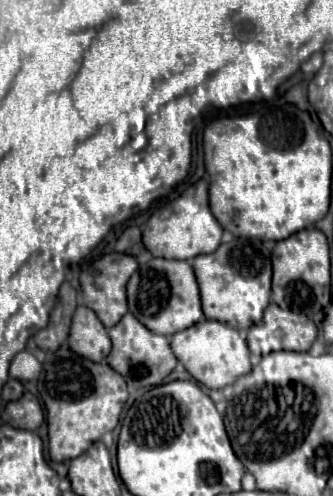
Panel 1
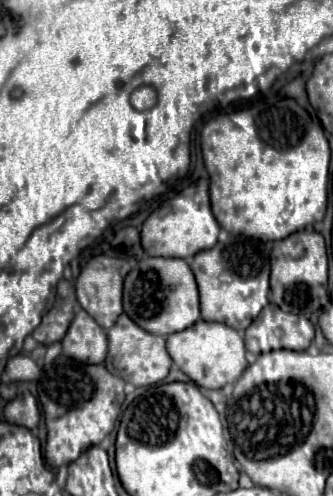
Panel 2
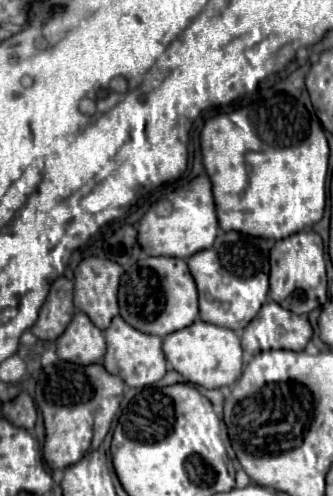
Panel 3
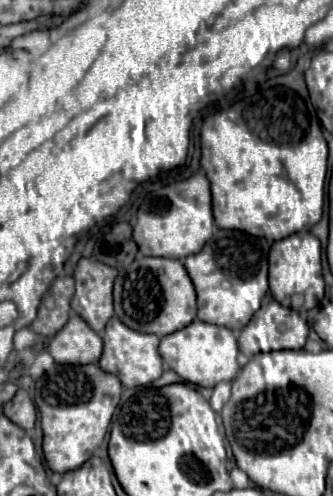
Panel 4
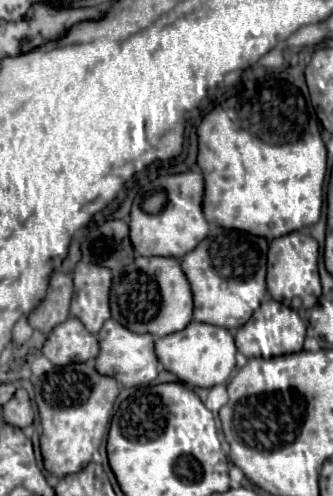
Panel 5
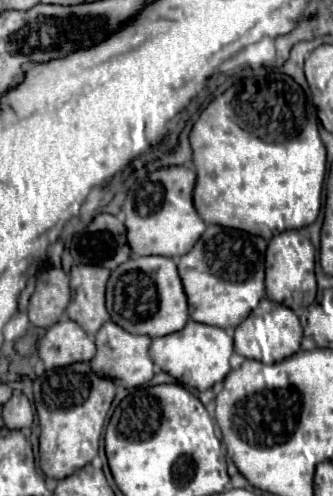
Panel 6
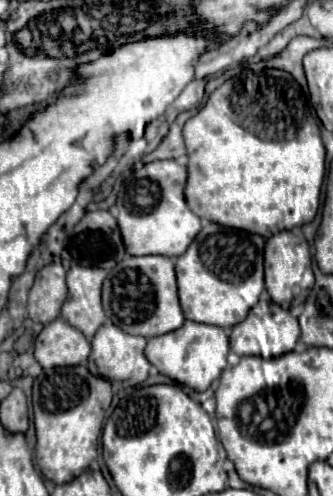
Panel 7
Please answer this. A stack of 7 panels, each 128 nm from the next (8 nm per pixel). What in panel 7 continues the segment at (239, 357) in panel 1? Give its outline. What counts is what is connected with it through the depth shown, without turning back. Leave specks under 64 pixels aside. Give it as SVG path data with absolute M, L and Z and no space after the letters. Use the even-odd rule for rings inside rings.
M186 320L182 328L176 332L168 332L164 336L150 338L146 344L146 358L150 364L158 368L160 374L190 386L192 390L204 392L210 388L210 384L220 378L220 372L228 366L226 356L230 352L230 340L224 328L210 326L210 324L198 324L192 320Z

